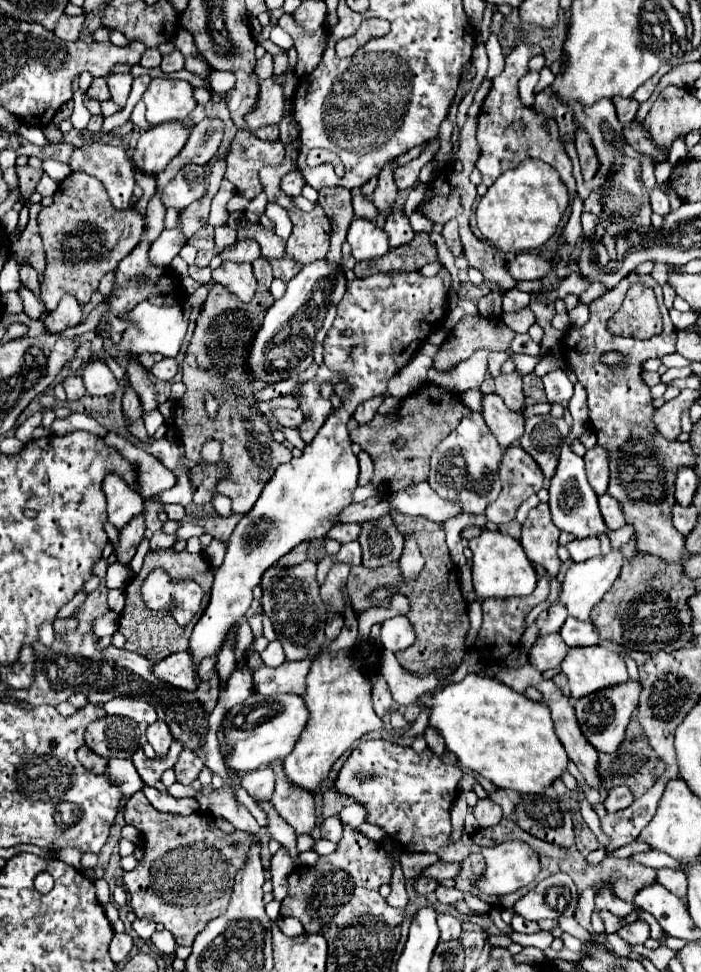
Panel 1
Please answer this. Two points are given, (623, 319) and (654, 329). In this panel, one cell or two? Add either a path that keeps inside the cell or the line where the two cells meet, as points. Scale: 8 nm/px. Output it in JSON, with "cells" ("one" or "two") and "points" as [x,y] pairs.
{"cells":"one","points":[[639,323]]}

